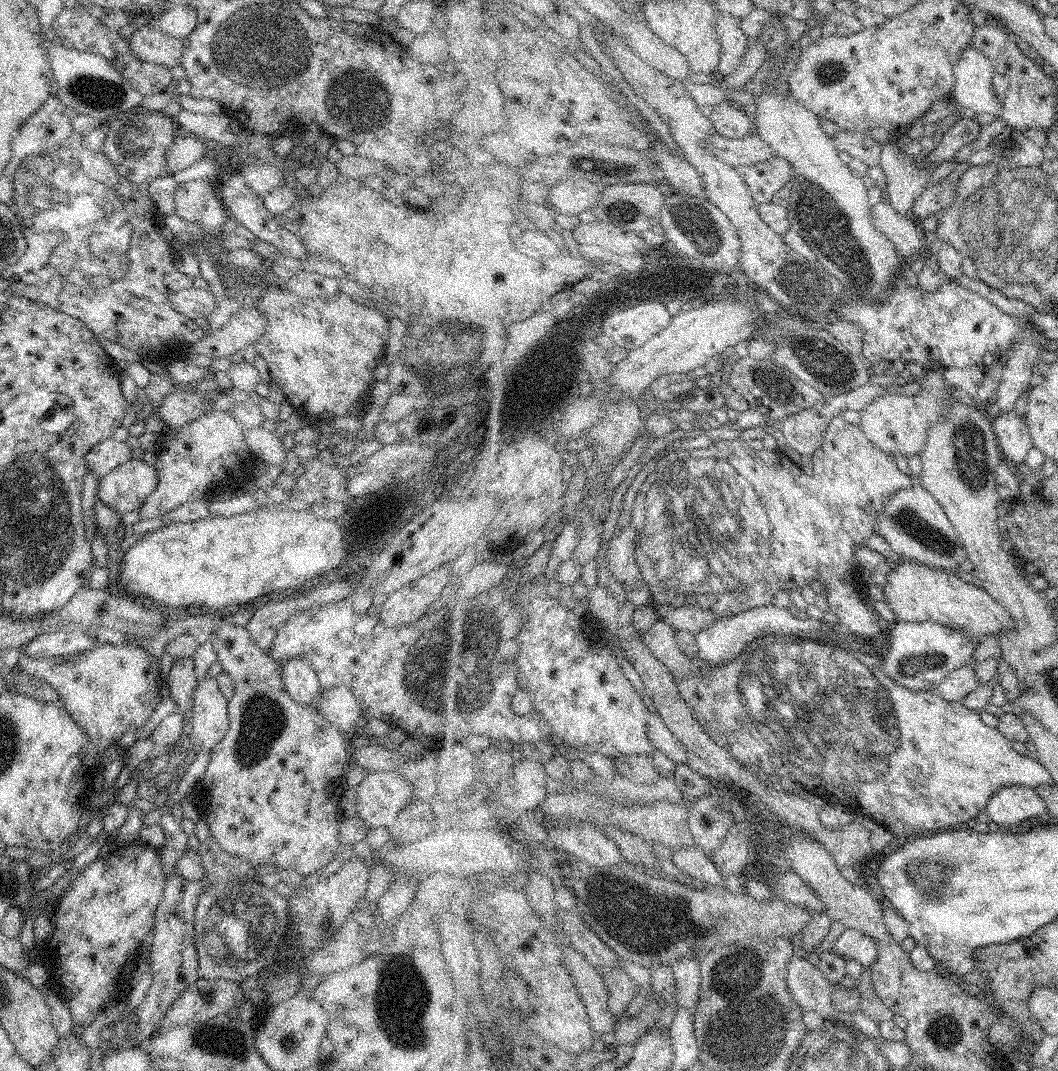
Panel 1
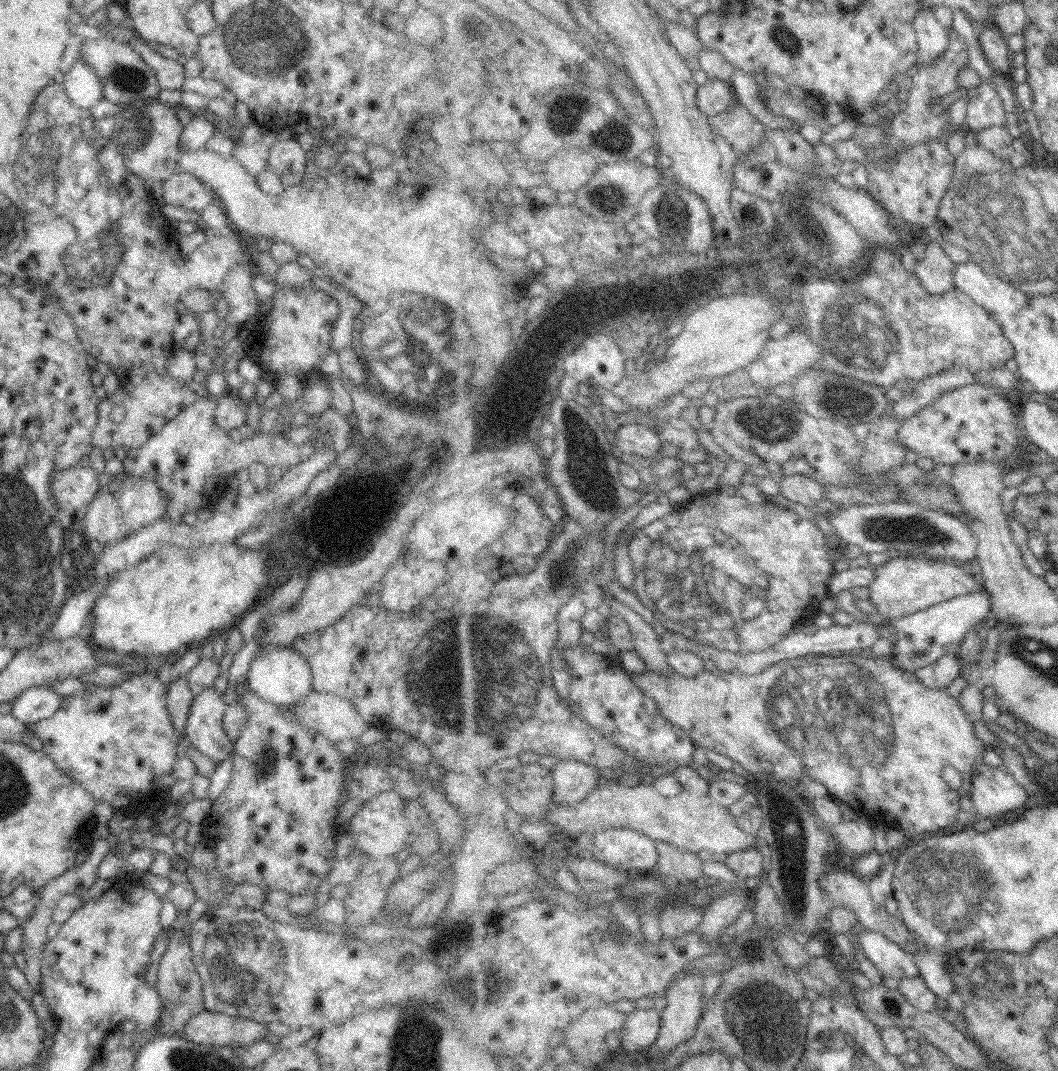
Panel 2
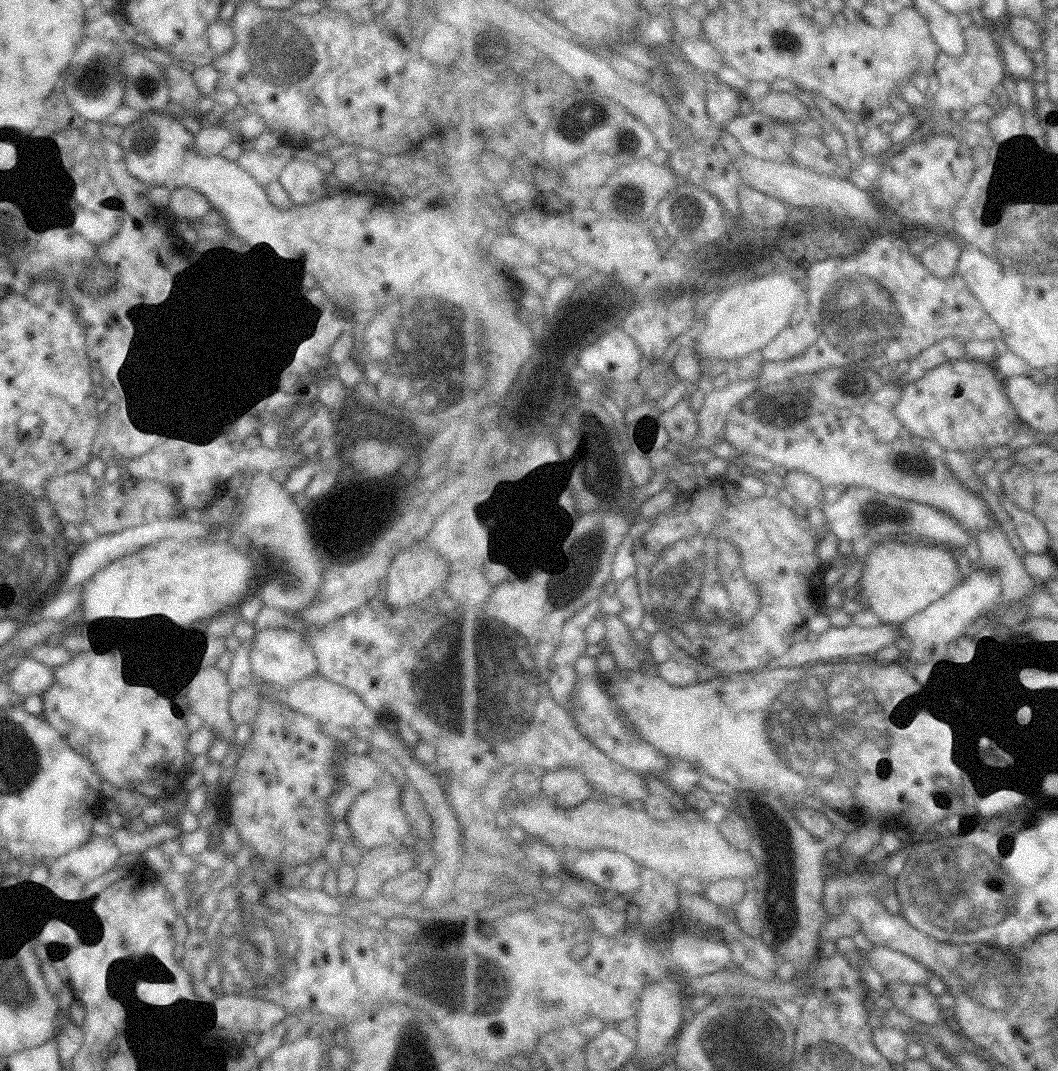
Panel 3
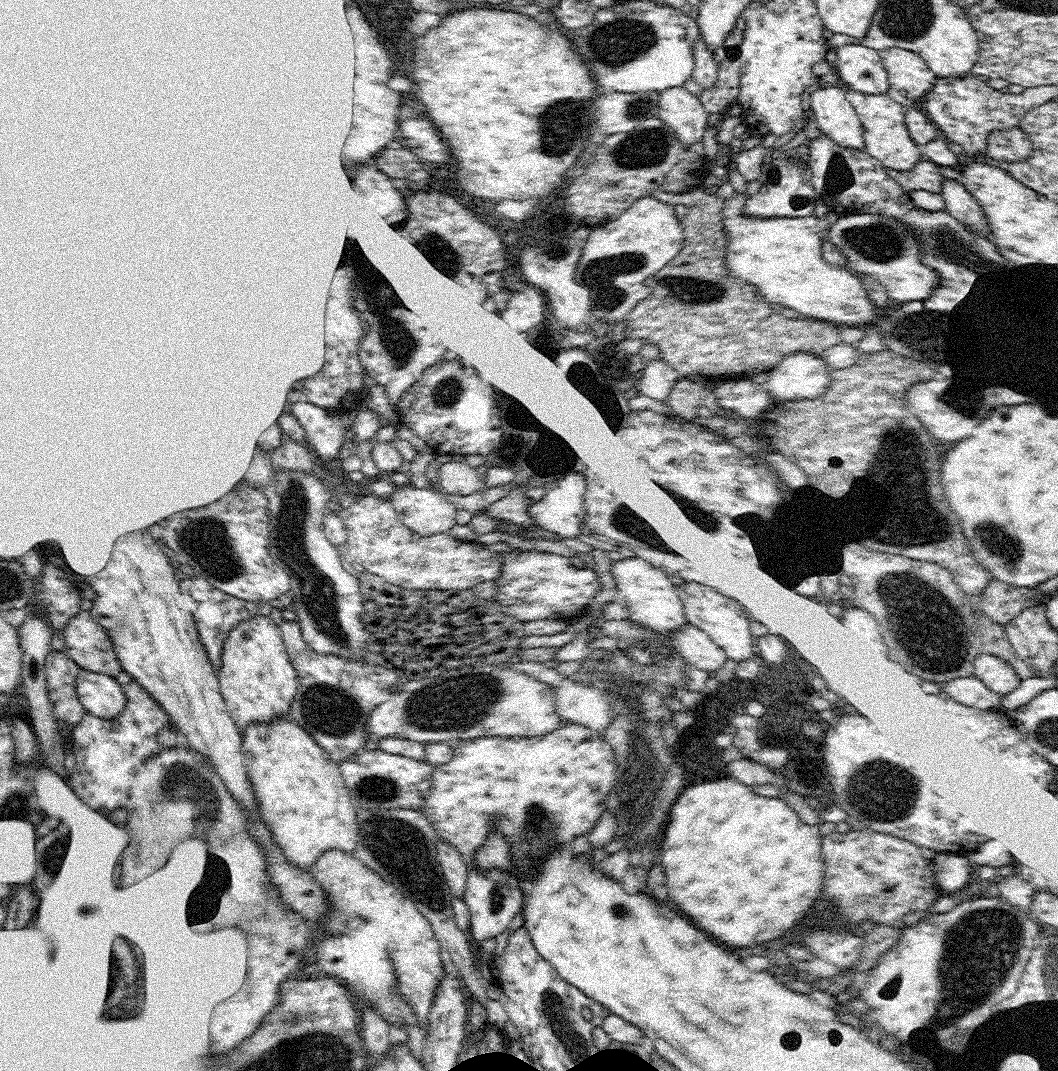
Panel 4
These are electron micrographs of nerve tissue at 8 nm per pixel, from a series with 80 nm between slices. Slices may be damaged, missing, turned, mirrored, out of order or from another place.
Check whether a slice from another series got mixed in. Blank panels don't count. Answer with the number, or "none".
4

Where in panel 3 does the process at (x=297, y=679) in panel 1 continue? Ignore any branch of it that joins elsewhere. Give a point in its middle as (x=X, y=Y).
(x=281, y=657)

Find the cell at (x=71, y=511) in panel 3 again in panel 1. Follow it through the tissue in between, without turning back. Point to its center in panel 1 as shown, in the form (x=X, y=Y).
(x=110, y=454)

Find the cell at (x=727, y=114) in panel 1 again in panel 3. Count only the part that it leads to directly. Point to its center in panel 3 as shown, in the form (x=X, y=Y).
(x=724, y=106)

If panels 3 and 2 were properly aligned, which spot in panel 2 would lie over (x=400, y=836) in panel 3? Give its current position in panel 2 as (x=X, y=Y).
(x=397, y=844)

